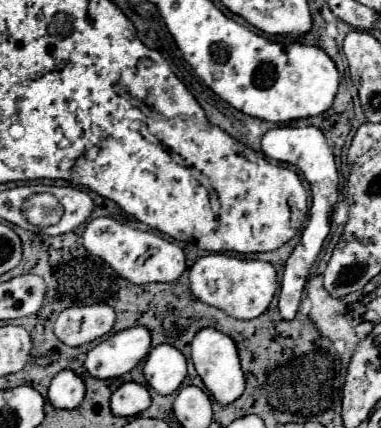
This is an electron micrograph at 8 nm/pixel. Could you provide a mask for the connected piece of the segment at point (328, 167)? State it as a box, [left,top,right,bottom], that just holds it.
[261,125,339,321]

